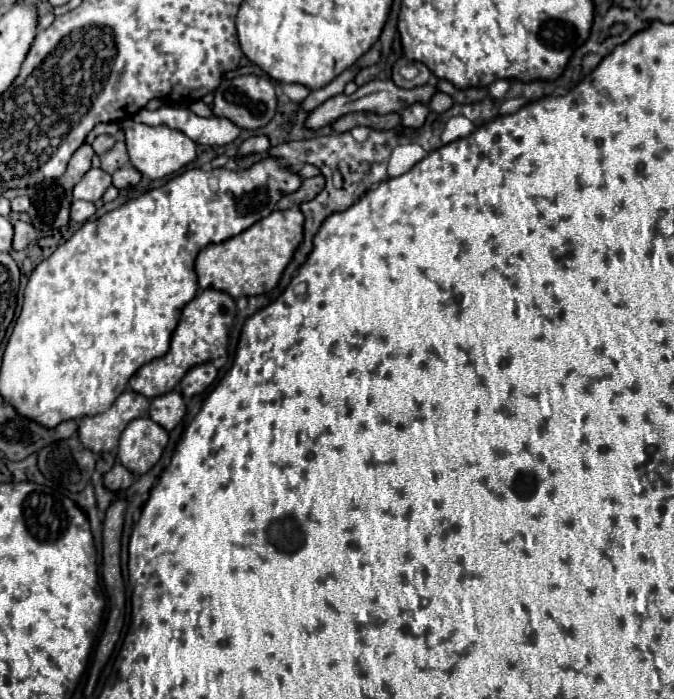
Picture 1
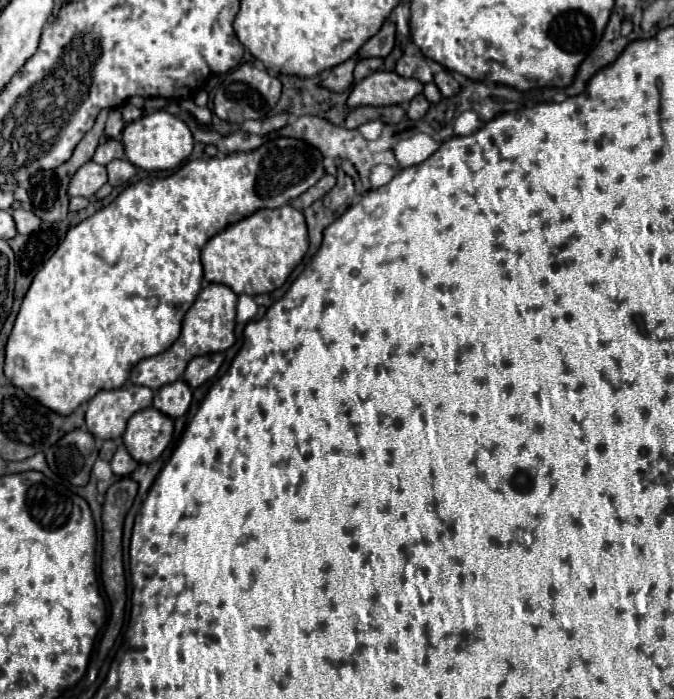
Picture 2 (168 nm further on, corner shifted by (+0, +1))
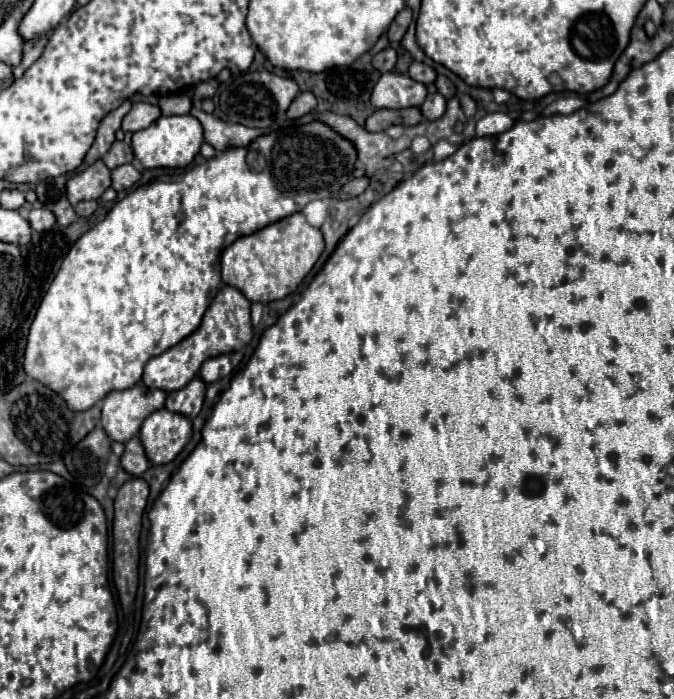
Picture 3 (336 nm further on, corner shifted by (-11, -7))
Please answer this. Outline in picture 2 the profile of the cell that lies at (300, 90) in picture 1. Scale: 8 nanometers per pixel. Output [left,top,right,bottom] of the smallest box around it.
[321,55,359,91]

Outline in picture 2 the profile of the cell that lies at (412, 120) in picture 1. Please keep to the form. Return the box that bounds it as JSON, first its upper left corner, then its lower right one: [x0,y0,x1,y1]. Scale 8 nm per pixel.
[407,93,431,119]

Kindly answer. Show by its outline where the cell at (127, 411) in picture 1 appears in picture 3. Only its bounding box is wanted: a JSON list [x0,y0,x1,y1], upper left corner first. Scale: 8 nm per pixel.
[102,383,166,443]

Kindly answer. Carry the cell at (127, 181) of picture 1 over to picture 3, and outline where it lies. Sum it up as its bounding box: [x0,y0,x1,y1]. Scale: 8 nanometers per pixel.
[112,165,140,191]

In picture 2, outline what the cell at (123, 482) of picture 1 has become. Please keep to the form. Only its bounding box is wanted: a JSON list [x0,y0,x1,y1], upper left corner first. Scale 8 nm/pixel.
[111,443,139,477]

